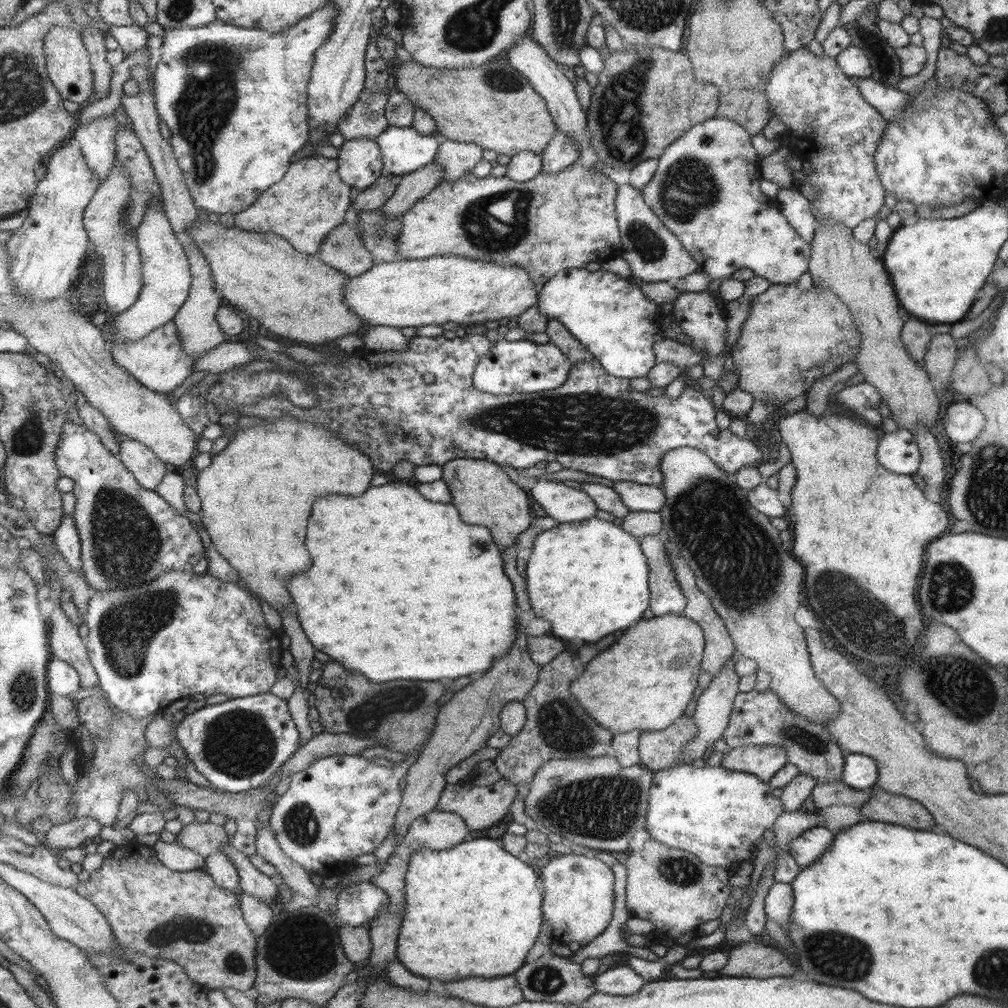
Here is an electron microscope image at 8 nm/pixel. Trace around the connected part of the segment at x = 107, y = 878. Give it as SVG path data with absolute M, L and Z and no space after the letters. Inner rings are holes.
M135 838L117 846L105 859L103 866L91 875L89 882L75 888L80 895L92 898L93 904L108 919L118 942L125 948L145 953L154 959L178 962L195 982L210 990L234 988L245 993L256 983L259 936L245 920L239 896L232 890L217 886L207 866L189 872L174 872L160 861L154 847L140 843Z

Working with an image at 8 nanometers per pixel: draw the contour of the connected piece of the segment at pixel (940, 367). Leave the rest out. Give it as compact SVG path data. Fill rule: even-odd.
M932 333L924 356L923 369L933 376L938 376L941 381L941 394L949 386L949 375L957 359L959 349L953 343L954 338L950 333Z

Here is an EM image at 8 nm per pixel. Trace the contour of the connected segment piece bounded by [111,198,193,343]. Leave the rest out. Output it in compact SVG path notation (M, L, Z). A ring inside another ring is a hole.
M157 198L151 200L145 222L139 226L136 234L140 242L144 265L144 289L136 304L129 310L119 313L113 322L111 342L117 337L120 341L132 343L146 334L153 333L153 330L173 322L180 308L189 298L192 289L192 266L182 242L173 231L173 226L167 218L164 200L157 200Z

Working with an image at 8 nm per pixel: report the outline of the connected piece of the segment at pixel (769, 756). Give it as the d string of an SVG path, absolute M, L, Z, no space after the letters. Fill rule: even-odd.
M744 745L727 749L720 766L725 770L756 775L761 782L767 783L787 762L787 754L781 747Z

